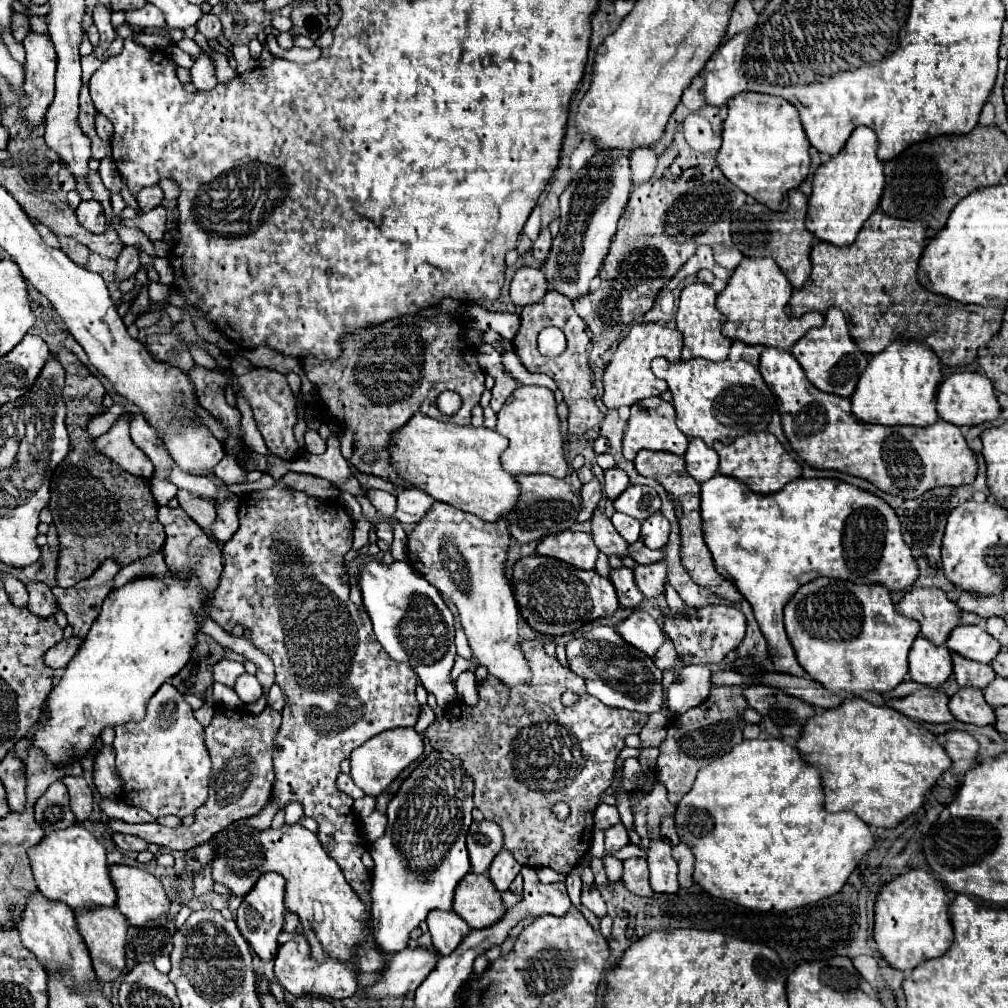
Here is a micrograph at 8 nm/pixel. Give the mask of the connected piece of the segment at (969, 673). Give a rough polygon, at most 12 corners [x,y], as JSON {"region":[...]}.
{"region":[[953,653],[959,687],[985,689],[997,675],[991,665]]}

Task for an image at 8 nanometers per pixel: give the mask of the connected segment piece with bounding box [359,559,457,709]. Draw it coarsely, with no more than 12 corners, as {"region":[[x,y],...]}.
{"region":[[407,561],[359,575],[377,641],[445,709],[453,613]]}

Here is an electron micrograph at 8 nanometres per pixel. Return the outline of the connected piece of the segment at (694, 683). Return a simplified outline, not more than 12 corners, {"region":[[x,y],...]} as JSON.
{"region":[[685,665],[667,691],[667,709],[681,715],[711,689],[709,665]]}

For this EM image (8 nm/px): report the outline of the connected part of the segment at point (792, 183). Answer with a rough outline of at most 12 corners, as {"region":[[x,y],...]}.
{"region":[[739,93],[717,165],[773,211],[809,173],[783,97]]}

